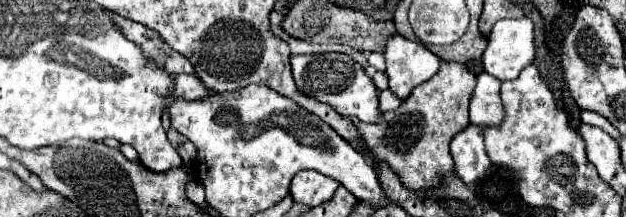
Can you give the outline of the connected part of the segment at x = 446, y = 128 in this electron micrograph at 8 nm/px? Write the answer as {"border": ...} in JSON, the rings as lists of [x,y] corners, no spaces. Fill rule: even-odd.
{"border":[[[441,62],[439,72],[431,80],[419,84],[397,110],[383,114],[383,122],[367,124],[357,118],[351,122],[363,134],[375,160],[387,162],[399,172],[399,178],[407,188],[413,192],[435,188],[439,176],[453,170],[449,142],[459,128],[463,130],[469,124],[469,98],[475,90],[475,80],[475,74],[469,72],[465,64]]]}

